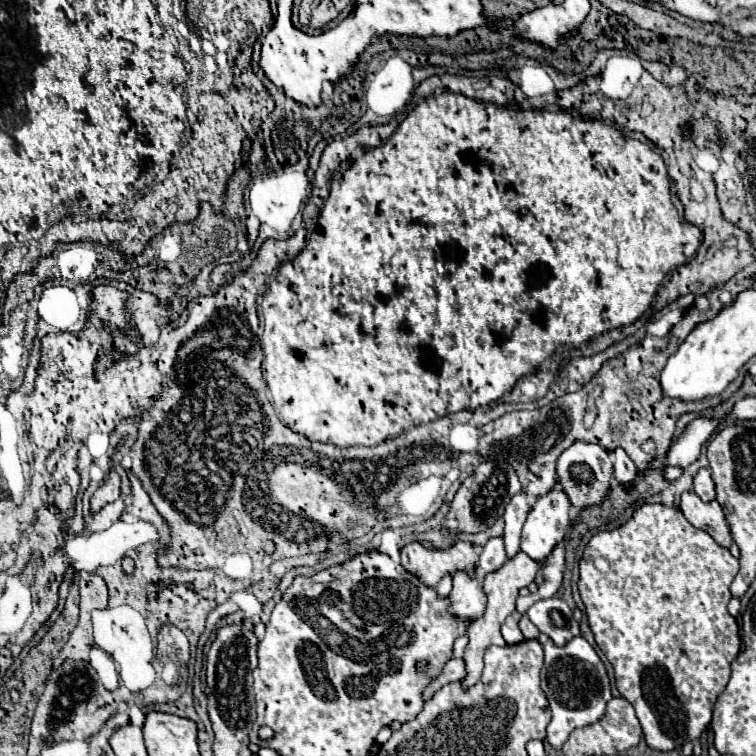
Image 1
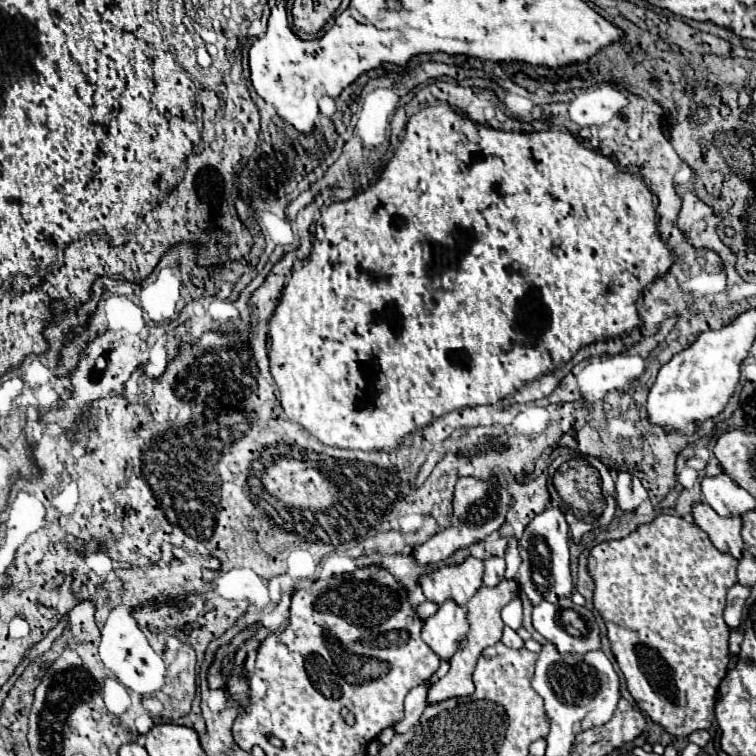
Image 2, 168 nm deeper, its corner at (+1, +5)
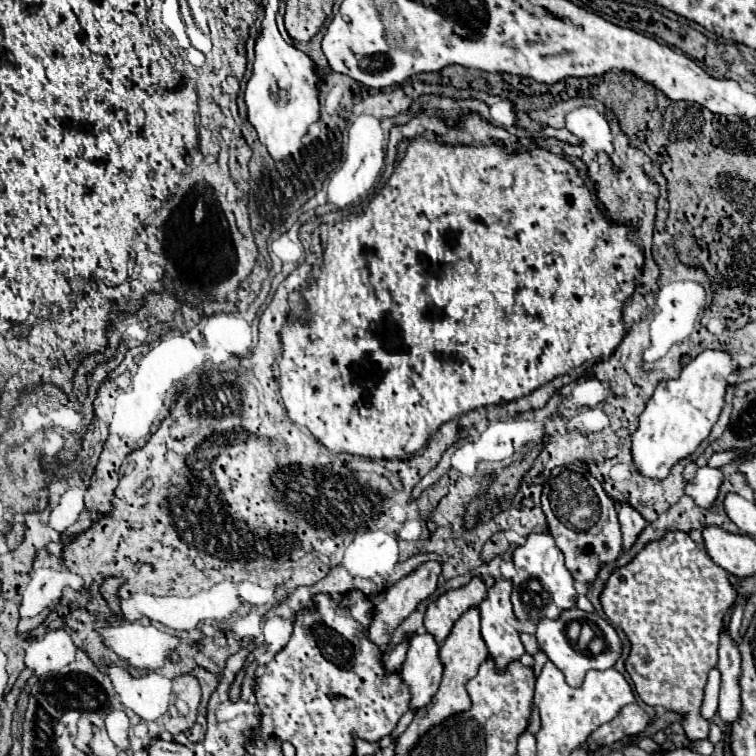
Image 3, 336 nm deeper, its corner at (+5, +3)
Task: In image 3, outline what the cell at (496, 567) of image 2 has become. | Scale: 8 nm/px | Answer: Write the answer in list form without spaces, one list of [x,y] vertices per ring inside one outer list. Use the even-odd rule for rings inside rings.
[[[498,578],[488,586],[488,596],[480,604],[482,616],[482,638],[488,646],[490,658],[496,662],[498,670],[524,654],[524,646],[514,628],[514,612],[510,602],[512,582]]]

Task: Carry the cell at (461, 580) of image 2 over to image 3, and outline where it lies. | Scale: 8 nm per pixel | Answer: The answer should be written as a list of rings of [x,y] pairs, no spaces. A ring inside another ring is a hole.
[[[474,576],[466,586],[458,590],[448,590],[440,594],[432,604],[428,604],[424,626],[442,644],[450,634],[454,622],[472,606],[478,606],[486,598],[486,584],[482,578]]]

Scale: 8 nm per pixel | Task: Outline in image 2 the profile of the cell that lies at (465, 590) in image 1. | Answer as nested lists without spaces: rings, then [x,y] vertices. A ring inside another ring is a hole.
[[[444,602],[436,616],[428,618],[422,626],[422,640],[436,652],[440,662],[454,656],[458,644],[466,638],[466,608]]]

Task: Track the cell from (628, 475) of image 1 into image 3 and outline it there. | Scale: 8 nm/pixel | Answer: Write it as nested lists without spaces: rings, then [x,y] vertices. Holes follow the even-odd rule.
[[[630,504],[618,506],[618,520],[620,520],[622,538],[624,538],[624,550],[628,550],[648,522],[642,520],[642,514],[636,508],[630,508]]]

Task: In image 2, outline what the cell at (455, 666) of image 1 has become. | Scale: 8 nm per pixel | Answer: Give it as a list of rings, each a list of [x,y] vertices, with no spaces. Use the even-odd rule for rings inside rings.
[[[422,684],[422,686],[416,686],[414,690],[410,690],[410,694],[406,696],[406,702],[404,702],[404,718],[402,718],[402,722],[398,722],[394,726],[396,734],[408,732],[414,726],[414,722],[418,722],[420,714],[424,712],[424,700],[426,700],[428,688],[430,688],[428,684]]]

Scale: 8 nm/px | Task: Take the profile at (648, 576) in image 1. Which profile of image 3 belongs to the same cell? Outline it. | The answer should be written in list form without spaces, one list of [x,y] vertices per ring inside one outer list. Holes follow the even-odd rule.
[[[670,530],[664,538],[646,544],[632,562],[622,568],[614,568],[600,594],[600,604],[614,628],[620,628],[630,640],[630,654],[624,662],[638,696],[648,706],[662,706],[676,712],[682,718],[688,740],[704,740],[708,736],[710,722],[702,718],[702,698],[710,668],[718,664],[718,634],[724,626],[724,616],[734,604],[736,588],[730,582],[730,574],[714,564],[704,548],[700,548],[686,532]]]

